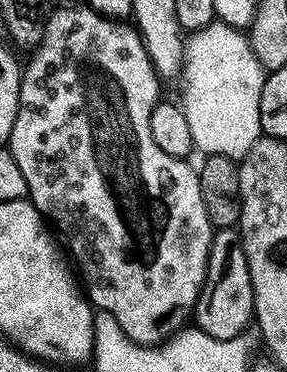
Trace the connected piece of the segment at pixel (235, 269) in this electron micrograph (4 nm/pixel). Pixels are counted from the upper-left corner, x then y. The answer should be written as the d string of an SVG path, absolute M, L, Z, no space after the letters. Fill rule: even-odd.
M235 228L217 229L208 252L207 275L199 299L192 312L195 326L214 339L232 340L253 324L254 291L250 285L250 267L246 267L246 251Z

